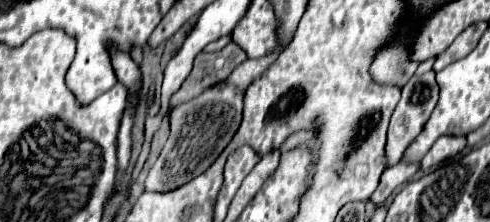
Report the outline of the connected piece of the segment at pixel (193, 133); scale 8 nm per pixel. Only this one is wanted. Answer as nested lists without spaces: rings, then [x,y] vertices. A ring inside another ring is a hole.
[[[265,56],[263,60],[249,60],[239,64],[233,70],[233,80],[239,80],[241,86],[231,86],[229,78],[227,78],[227,86],[213,86],[209,90],[205,90],[201,96],[179,104],[175,108],[171,108],[169,112],[169,124],[171,124],[171,134],[169,140],[165,144],[165,148],[161,150],[157,164],[153,164],[153,168],[147,174],[145,180],[145,192],[169,192],[179,188],[181,184],[185,184],[189,178],[205,172],[215,158],[223,152],[223,148],[231,142],[233,134],[239,128],[239,120],[241,120],[241,112],[243,112],[243,92],[245,86],[263,74],[263,70],[275,60],[275,56]]]

